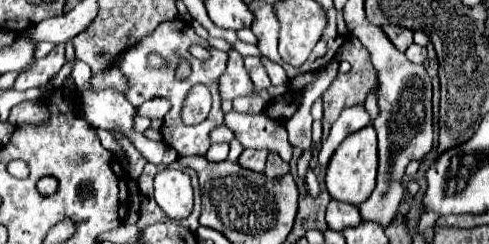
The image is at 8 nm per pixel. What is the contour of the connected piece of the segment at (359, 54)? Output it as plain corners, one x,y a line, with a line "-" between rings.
348,37
344,47
340,49
340,59
348,61
352,69
344,75
338,75
336,81
330,85
330,89
322,95
324,99
324,131
322,131
322,141
326,141
328,131
332,123
338,119
340,111
348,105
362,103
372,87
378,87
376,79
376,69
370,63
370,53
362,43
354,37

